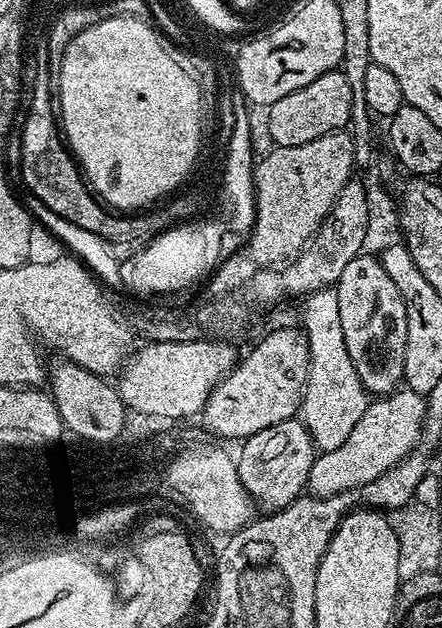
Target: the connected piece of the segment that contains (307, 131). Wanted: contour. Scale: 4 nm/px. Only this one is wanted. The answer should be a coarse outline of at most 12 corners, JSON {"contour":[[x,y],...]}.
{"contour":[[341,69],[265,111],[274,146],[308,144],[350,121]]}

